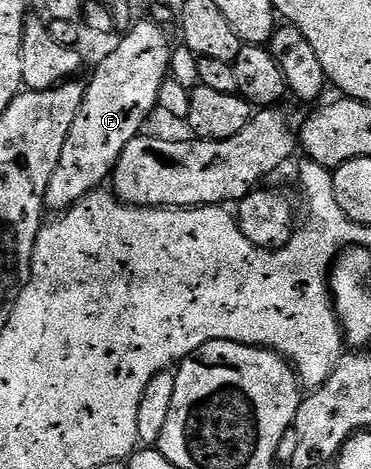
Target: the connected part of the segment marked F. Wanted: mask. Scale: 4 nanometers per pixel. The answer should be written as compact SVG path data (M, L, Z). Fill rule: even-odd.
M153 20L133 21L132 26L122 34L121 42L97 64L92 79L87 79L82 108L78 108L78 116L74 116L74 124L70 124L66 144L62 144L62 156L58 156L58 168L54 168L54 176L50 176L50 184L46 188L44 205L49 211L68 210L75 202L82 201L88 193L91 195L99 191L103 187L100 185L103 182L105 185L111 179L112 170L126 144L141 137L143 130L140 129L151 116L152 109L157 109L158 92L172 69L174 42L168 39L166 31L168 30L163 25Z

